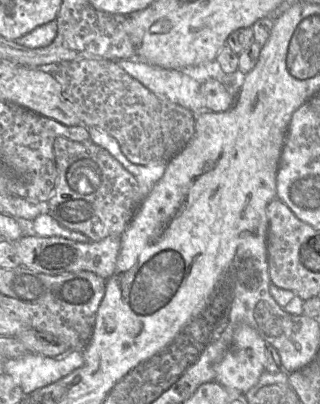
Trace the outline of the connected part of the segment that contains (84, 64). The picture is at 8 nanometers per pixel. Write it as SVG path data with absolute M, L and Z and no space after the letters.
M82 59L63 61L33 68L51 74L61 85L64 98L82 121L82 127L98 127L113 136L129 161L148 165L153 161L170 161L188 144L195 133L196 116L189 109L162 99L127 74L114 60Z

